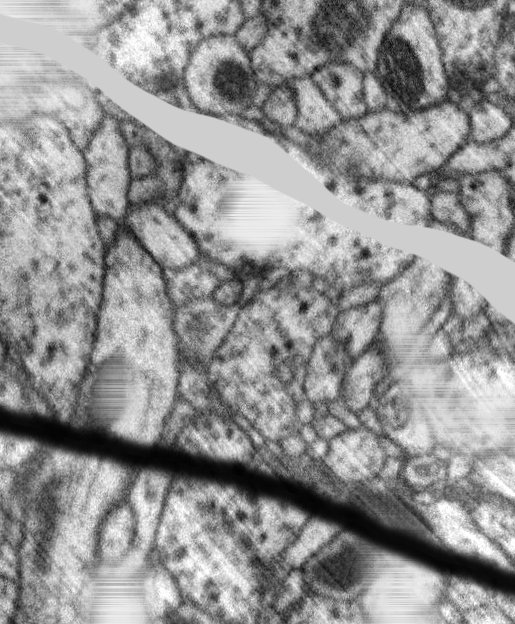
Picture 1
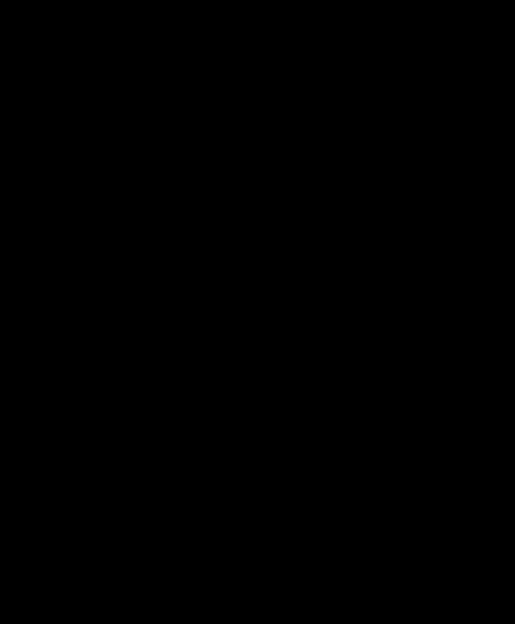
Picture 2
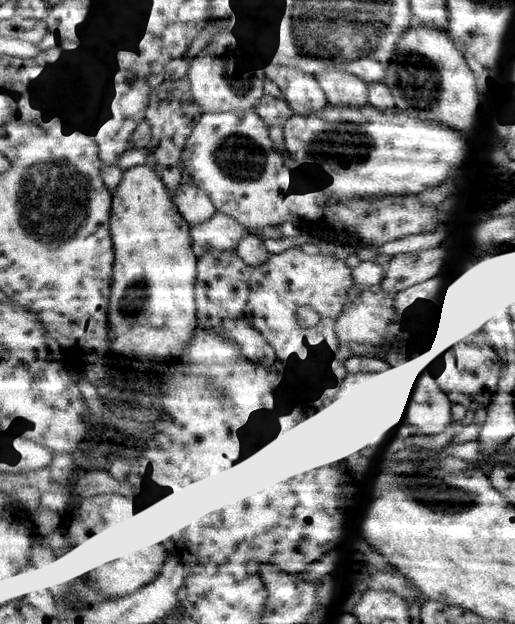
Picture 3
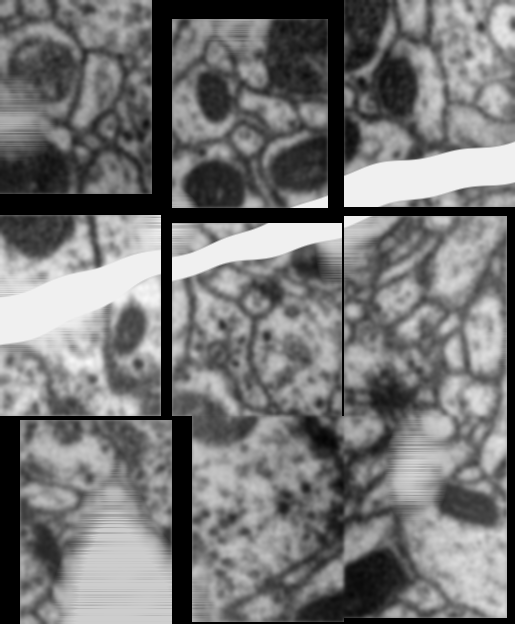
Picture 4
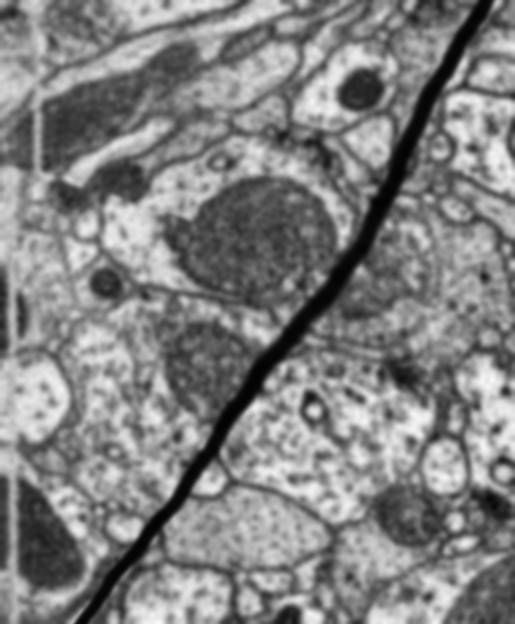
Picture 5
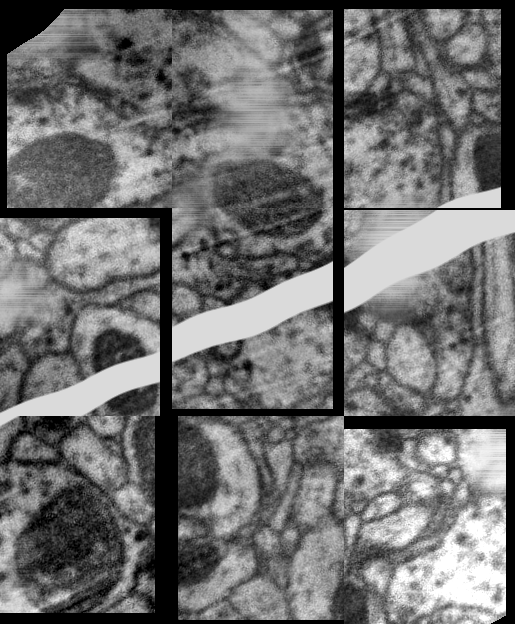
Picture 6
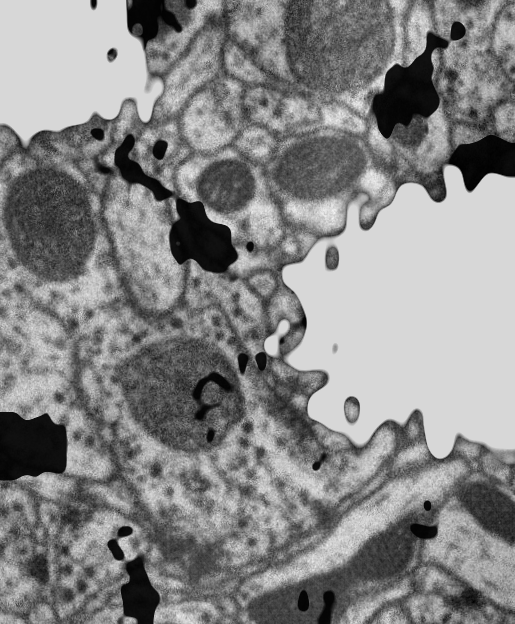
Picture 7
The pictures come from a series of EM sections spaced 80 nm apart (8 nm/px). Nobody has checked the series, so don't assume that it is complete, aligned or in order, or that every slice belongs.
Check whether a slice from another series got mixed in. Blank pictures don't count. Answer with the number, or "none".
5

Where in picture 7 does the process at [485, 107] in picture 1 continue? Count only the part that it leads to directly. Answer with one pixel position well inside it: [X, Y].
[511, 122]

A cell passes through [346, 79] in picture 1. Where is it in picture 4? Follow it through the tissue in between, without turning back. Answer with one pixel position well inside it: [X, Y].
[318, 116]

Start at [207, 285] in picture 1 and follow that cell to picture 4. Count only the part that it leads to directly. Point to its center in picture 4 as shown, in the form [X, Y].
[229, 282]

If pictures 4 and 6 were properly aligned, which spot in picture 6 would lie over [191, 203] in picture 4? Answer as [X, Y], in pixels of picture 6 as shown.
[115, 335]

